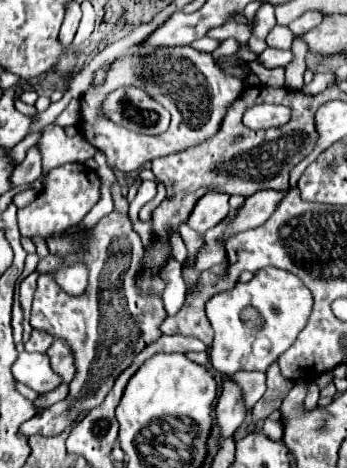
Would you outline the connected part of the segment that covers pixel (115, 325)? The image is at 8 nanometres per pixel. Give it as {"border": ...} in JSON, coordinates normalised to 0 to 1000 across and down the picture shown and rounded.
{"border":[[[320,451],[256,494],[256,502],[245,502],[245,511],[233,511],[233,532],[222,532],[199,545],[182,545],[187,566],[239,562],[256,575],[256,605],[233,630],[187,626],[164,609],[159,583],[118,583],[112,588],[107,622],[101,622],[101,639],[95,639],[95,660],[89,660],[89,699],[141,707],[141,716],[153,716],[159,724],[187,724],[199,733],[199,741],[210,746],[216,767],[222,767],[222,801],[216,801],[210,818],[199,823],[199,848],[187,857],[147,865],[118,887],[101,887],[95,895],[72,900],[61,908],[61,929],[84,934],[84,929],[107,925],[107,929],[141,934],[141,929],[170,929],[187,912],[205,912],[210,895],[233,878],[262,878],[268,870],[280,870],[303,853],[303,844],[326,827],[326,814],[337,810],[337,801],[360,784],[378,780],[383,759],[395,759],[418,737],[458,724],[458,716],[464,716],[458,694],[481,677],[476,660],[470,660],[470,643],[406,635],[406,630],[395,630],[395,618],[383,613],[383,596],[401,579],[401,558],[406,558],[412,536],[418,532],[412,532],[406,506],[383,494],[383,476],[378,476],[372,459],[343,455],[343,451]]]}

